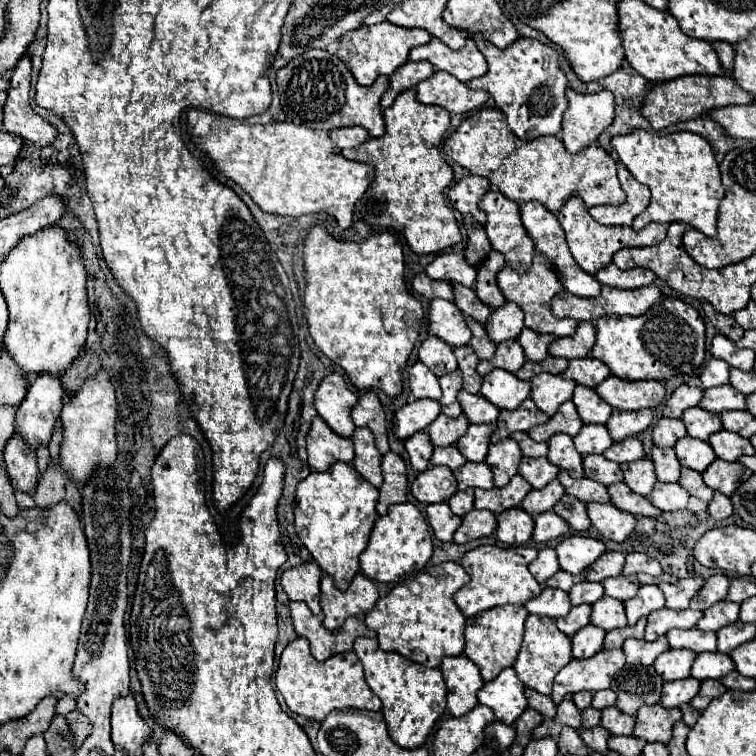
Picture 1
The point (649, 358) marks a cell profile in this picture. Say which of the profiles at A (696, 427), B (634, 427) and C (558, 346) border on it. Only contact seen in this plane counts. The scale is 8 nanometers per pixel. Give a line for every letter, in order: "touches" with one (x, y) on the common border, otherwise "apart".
A: apart
B: apart
C: touches (595, 338)

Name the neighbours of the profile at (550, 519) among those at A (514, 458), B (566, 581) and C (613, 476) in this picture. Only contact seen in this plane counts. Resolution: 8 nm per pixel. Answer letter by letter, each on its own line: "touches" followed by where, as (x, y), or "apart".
A: apart
B: apart
C: apart

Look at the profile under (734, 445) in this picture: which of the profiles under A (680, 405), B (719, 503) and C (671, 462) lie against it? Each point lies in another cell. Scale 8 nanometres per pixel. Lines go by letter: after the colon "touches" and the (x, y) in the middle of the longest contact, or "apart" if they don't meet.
A: apart
B: apart
C: apart

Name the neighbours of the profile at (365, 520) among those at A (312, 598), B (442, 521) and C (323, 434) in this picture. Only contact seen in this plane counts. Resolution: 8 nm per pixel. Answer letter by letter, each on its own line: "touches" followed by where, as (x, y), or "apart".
A: touches (318, 564)
B: apart
C: touches (330, 465)

